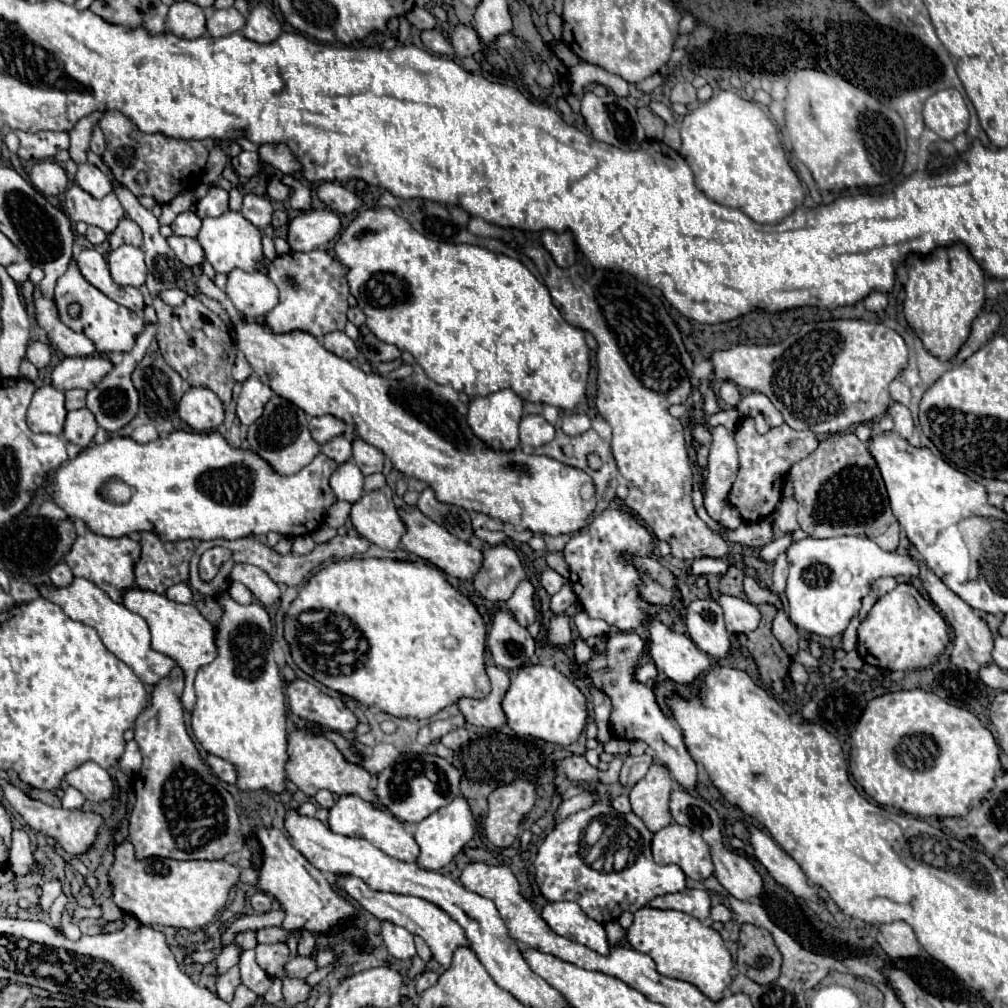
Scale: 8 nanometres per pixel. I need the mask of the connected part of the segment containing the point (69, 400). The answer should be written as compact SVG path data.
M68 390L66 392L66 410L78 410L86 406L86 390Z

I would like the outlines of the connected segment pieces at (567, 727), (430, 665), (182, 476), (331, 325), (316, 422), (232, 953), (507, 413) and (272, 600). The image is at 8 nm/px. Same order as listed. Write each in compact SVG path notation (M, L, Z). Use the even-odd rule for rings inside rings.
M542 664L524 666L512 676L510 688L502 698L502 710L516 736L534 736L560 746L576 742L588 718L586 696L578 690L578 686L562 672Z
M350 558L350 560L336 560L316 572L300 590L296 600L290 604L290 610L284 616L284 638L290 646L290 654L296 666L324 684L326 688L340 692L358 700L364 706L376 706L382 712L388 712L398 718L430 718L442 708L456 704L462 696L468 698L484 698L490 692L490 680L484 670L484 642L486 642L486 624L478 614L476 606L462 596L454 586L448 584L442 570L432 564L424 562L400 562L390 558Z
M176 430L172 432L170 436L166 438L156 438L154 442L148 442L148 444L138 444L136 440L128 438L128 436L116 436L116 438L110 438L106 440L104 444L92 444L88 448L84 448L76 458L72 458L68 464L60 466L56 472L54 472L54 478L56 478L56 488L54 488L54 502L64 508L70 516L70 520L84 520L86 526L96 532L96 534L104 534L104 536L112 536L112 538L118 538L118 536L126 536L130 532L154 532L156 536L160 536L162 540L170 540L170 542L178 542L178 540L216 540L216 538L224 538L224 540L238 540L238 538L246 538L246 536L260 536L260 534L268 534L268 532L278 532L280 536L288 536L288 538L296 538L296 536L306 536L310 532L314 532L322 522L324 522L324 516L328 512L328 508L338 500L336 494L332 492L330 488L330 476L334 474L334 470L338 468L338 464L334 460L328 460L328 456L324 454L318 454L312 464L308 464L306 468L302 468L300 472L296 474L290 474L290 476L284 476L284 474L278 474L274 472L274 468L260 456L256 456L256 452L252 450L238 450L238 448L232 448L224 436L220 432L186 432L186 430ZM112 478L118 478L122 480L124 484L130 486L130 500L128 502L114 502L114 500L108 500L104 496L104 486L108 480Z
M324 250L312 252L288 252L278 256L268 266L268 276L280 290L278 306L268 312L266 324L272 332L282 334L290 330L304 330L316 338L322 338L328 332L344 330L346 310L348 310L348 268L340 264L332 254Z
M326 414L326 416L310 418L310 432L312 432L312 438L318 444L324 444L324 442L328 442L334 436L344 434L344 430L346 430L346 422L338 420L336 416Z
M230 944L228 948L224 948L216 960L216 978L228 972L228 968L232 968L234 964L238 964L238 956L240 956L240 948L236 944Z
M500 390L470 400L468 426L488 448L502 452L518 446L518 424L522 418L522 400L512 390Z
M234 564L230 578L236 582L242 582L264 606L276 604L280 600L278 586L270 580L266 572L262 572L252 564Z

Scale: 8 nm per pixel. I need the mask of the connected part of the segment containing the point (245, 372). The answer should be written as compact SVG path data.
M238 356L238 358L236 358L236 364L234 364L234 370L232 370L232 376L234 376L238 382L244 382L250 374L252 374L252 366L250 366L242 356Z

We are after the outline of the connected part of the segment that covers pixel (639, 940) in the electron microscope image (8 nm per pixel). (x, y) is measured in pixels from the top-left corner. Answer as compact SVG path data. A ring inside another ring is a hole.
M644 906L634 914L634 922L628 928L626 938L634 950L648 954L654 960L660 974L694 984L710 1000L720 1000L724 988L732 982L732 956L722 936L690 914Z

